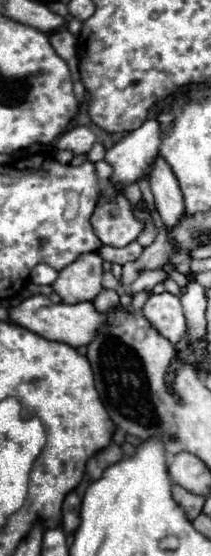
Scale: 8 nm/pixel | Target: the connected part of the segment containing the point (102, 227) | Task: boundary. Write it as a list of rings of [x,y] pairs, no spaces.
[[[118,185],[114,199],[100,199],[96,203],[90,223],[102,245],[110,247],[126,247],[144,229],[144,223],[134,217],[132,205]]]

